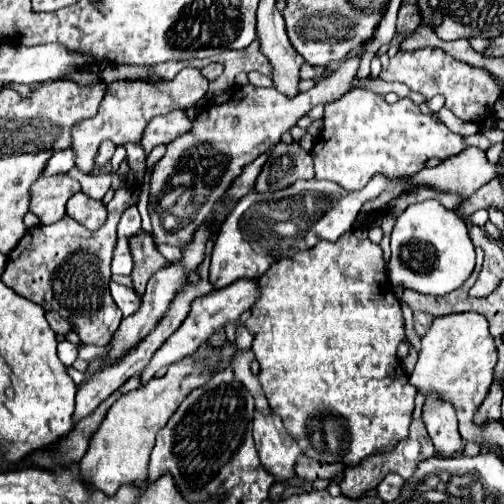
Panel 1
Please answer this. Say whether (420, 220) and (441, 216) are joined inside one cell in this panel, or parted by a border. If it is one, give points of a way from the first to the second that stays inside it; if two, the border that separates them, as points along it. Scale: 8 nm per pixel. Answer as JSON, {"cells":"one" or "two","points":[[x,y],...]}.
{"cells":"one","points":[[430,219]]}

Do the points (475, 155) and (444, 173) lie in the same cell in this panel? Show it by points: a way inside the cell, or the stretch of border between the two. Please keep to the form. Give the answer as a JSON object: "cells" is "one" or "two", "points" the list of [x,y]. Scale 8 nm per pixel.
{"cells":"one","points":[[461,166]]}

